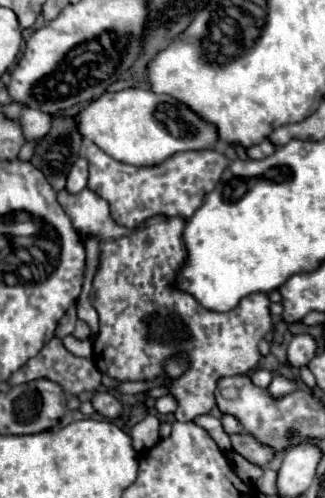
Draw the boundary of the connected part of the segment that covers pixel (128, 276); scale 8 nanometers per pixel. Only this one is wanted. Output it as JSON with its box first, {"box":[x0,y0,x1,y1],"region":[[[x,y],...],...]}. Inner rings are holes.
{"box":[58,188,272,422],"region":[[[90,188],[82,190],[82,194],[70,194],[68,190],[58,192],[58,202],[70,216],[74,228],[80,234],[96,234],[100,238],[100,270],[94,276],[92,282],[92,292],[90,292],[90,302],[96,308],[100,316],[100,332],[94,340],[94,354],[92,360],[110,378],[116,378],[120,382],[138,382],[138,380],[158,380],[164,378],[168,380],[166,388],[168,394],[178,402],[178,408],[174,412],[178,422],[188,422],[194,420],[200,414],[208,414],[214,408],[214,388],[218,378],[224,376],[236,376],[236,374],[246,374],[250,372],[258,360],[258,342],[270,332],[272,322],[270,322],[270,300],[264,292],[254,292],[248,294],[246,298],[240,300],[240,304],[234,310],[228,312],[214,312],[206,310],[192,294],[176,288],[178,274],[188,260],[188,250],[182,240],[182,232],[186,228],[184,218],[168,218],[168,216],[154,216],[146,224],[142,224],[136,230],[128,230],[124,226],[118,226],[108,210],[108,202],[100,198],[96,192]],[[156,292],[172,292],[174,306],[158,306],[154,302]],[[178,354],[186,356],[186,372],[182,376],[170,378],[166,372],[166,362],[170,358],[178,358]]]}

